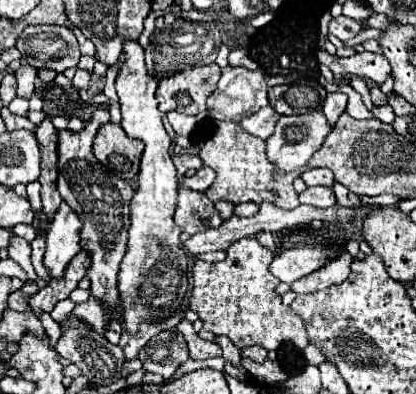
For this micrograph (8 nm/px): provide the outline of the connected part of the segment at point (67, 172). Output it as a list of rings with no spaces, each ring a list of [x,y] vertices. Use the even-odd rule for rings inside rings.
[[[98,108],[90,122],[86,122],[82,132],[60,130],[58,142],[58,190],[62,198],[70,204],[70,208],[82,218],[84,228],[80,232],[80,244],[90,254],[92,266],[88,268],[86,276],[92,282],[90,292],[104,302],[110,310],[118,306],[118,268],[126,252],[126,238],[130,226],[130,200],[134,196],[132,186],[108,172],[92,154],[92,142],[98,128],[110,120],[106,108]],[[84,210],[98,210],[98,212],[84,212]]]

